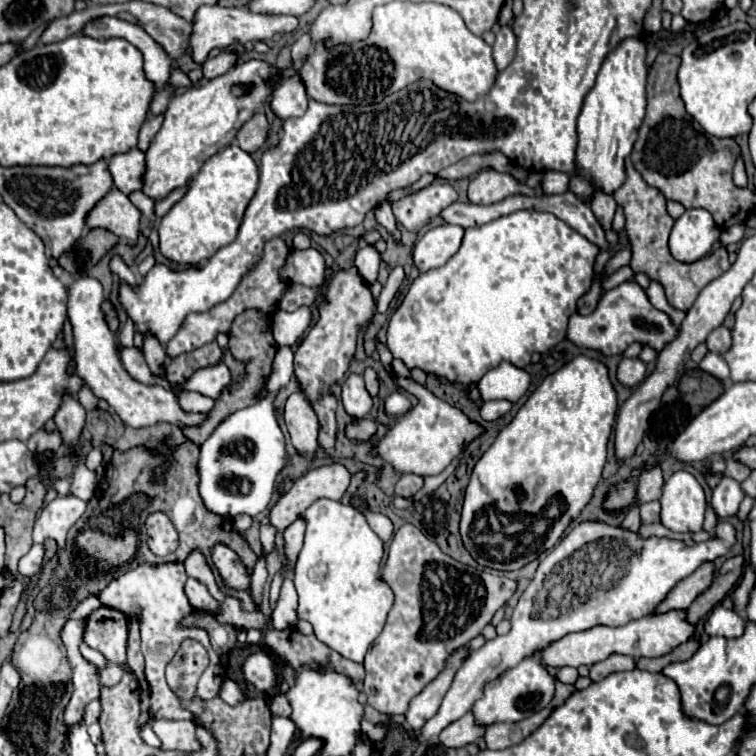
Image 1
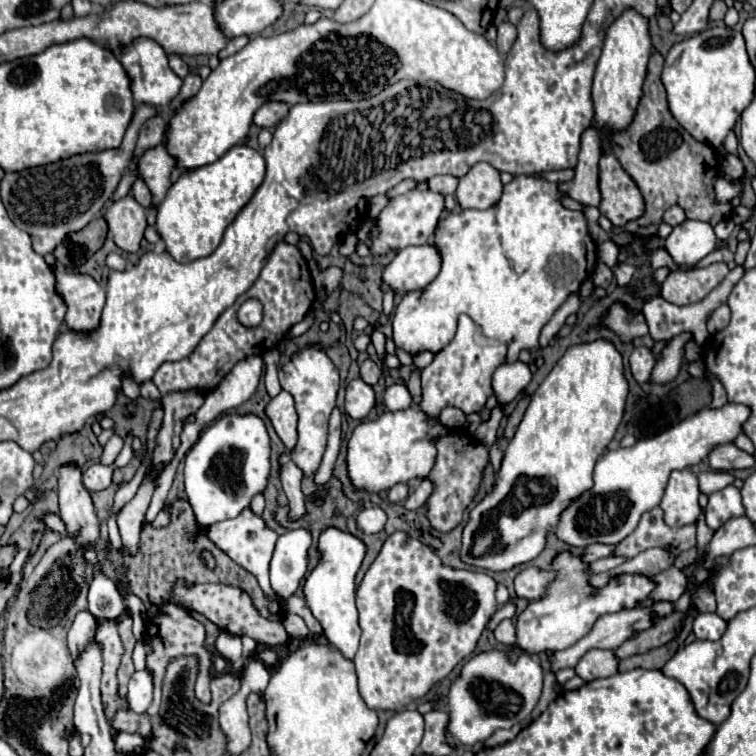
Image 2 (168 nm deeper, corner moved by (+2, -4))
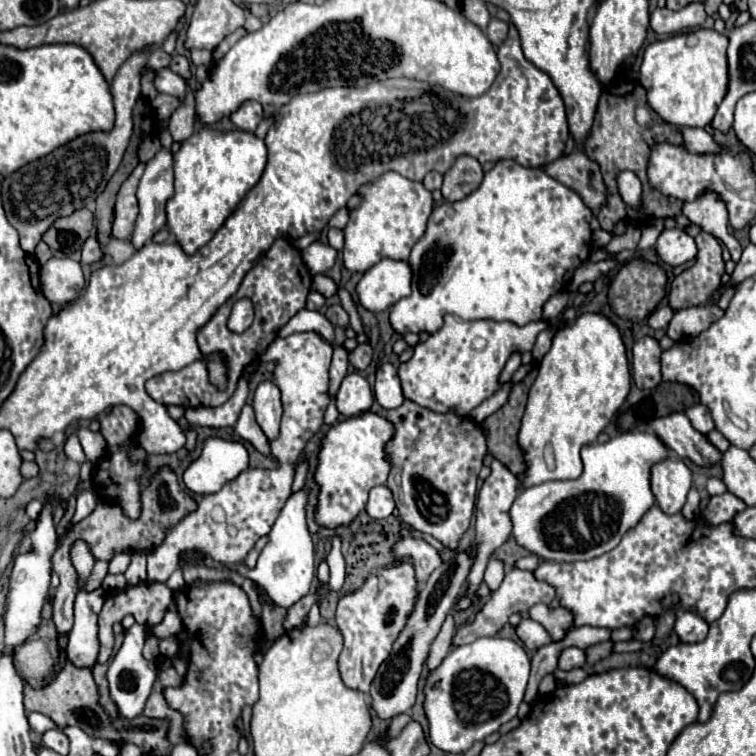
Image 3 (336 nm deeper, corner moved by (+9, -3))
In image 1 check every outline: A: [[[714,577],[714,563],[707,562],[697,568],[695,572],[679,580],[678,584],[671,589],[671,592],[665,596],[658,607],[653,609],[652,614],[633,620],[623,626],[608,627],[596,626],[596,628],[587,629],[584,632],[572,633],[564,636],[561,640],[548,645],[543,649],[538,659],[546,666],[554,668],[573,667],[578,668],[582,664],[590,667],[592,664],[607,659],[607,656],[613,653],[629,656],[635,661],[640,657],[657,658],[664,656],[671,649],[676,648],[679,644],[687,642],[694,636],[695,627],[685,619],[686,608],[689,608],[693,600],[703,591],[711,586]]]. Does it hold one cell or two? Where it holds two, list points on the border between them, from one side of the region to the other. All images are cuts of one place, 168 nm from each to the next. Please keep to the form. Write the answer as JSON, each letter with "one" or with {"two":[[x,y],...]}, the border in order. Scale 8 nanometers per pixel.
{"A":{"two":[[683,611],[681,609],[671,609],[666,612],[652,614]]}}

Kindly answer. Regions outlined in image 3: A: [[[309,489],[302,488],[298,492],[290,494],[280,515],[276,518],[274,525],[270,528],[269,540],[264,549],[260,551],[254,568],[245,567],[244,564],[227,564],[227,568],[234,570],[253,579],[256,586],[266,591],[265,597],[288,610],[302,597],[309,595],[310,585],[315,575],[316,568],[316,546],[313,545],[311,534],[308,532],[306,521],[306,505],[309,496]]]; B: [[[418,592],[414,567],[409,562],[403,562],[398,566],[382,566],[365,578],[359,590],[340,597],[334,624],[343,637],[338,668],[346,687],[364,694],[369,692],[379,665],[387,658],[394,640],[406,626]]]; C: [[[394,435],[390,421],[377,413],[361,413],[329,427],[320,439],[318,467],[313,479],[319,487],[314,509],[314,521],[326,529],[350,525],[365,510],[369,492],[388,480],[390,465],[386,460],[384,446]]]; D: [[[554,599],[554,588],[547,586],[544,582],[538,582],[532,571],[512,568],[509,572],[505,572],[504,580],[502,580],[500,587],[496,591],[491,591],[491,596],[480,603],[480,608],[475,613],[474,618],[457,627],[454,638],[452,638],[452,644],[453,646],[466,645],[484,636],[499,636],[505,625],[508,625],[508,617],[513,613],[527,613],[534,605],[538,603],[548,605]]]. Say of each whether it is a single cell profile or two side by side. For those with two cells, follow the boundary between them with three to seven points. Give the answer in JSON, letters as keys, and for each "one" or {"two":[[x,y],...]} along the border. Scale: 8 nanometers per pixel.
{"A":"one","B":"one","C":"one","D":"one"}

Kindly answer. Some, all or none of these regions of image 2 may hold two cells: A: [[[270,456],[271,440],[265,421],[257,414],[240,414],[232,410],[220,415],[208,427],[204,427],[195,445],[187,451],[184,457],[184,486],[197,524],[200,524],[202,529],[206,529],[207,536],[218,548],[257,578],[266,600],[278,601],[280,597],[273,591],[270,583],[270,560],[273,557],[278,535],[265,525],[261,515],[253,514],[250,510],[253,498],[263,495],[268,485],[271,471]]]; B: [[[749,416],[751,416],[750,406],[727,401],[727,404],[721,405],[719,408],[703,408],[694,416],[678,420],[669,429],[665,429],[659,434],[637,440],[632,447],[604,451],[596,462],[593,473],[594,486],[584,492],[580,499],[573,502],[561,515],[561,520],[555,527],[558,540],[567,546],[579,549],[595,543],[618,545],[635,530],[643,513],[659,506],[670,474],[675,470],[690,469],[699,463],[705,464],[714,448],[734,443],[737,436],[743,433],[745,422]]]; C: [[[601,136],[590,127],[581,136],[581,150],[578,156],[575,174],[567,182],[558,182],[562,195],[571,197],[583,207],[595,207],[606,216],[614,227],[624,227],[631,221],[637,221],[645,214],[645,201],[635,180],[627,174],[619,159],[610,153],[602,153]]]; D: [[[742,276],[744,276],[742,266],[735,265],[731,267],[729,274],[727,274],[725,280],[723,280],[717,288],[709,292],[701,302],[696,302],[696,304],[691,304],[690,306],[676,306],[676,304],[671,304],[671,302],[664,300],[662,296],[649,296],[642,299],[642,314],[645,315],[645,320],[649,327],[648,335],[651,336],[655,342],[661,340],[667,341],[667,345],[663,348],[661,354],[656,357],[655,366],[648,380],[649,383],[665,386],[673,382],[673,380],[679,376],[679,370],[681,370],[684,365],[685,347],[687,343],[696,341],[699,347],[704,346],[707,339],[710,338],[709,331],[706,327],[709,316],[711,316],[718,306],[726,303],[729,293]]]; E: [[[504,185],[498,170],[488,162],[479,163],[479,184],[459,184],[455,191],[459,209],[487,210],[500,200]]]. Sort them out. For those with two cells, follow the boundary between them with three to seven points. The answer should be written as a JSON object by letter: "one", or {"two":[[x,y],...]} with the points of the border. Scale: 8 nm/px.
{"A":{"two":[[249,509],[245,509],[233,518],[222,519],[205,528]]},"B":"one","C":{"two":[[602,153],[598,162],[598,187],[601,195],[599,207]]},"D":{"two":[[694,340],[688,331],[681,331],[667,341]]},"E":"one"}

